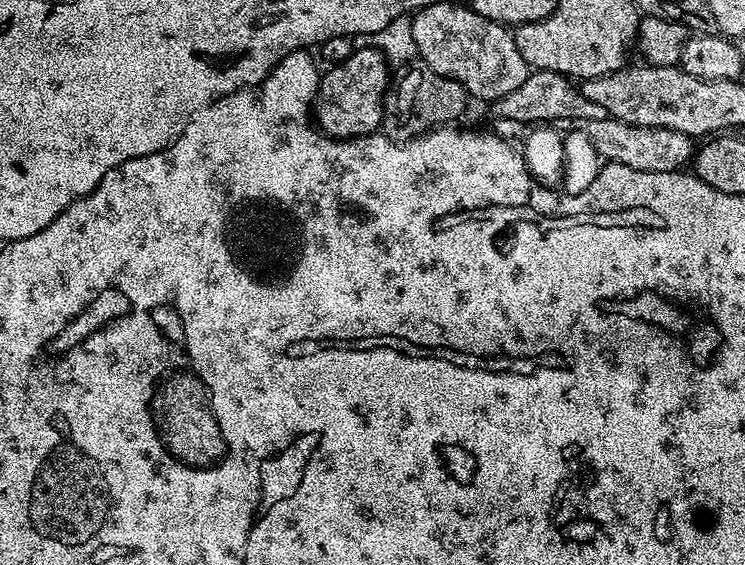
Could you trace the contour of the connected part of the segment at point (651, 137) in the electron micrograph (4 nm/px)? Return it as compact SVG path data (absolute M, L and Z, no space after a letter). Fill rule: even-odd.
M612 117L606 119L574 119L570 122L573 129L582 129L590 138L601 159L633 166L634 169L654 173L679 171L693 159L695 143L693 137L681 131L664 127L635 127Z

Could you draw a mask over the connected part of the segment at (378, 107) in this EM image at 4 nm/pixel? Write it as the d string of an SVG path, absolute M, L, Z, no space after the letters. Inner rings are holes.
M360 46L341 64L333 64L321 75L320 88L316 91L314 120L325 136L333 140L352 140L356 136L373 135L384 122L384 97L390 87L390 61L377 48Z

